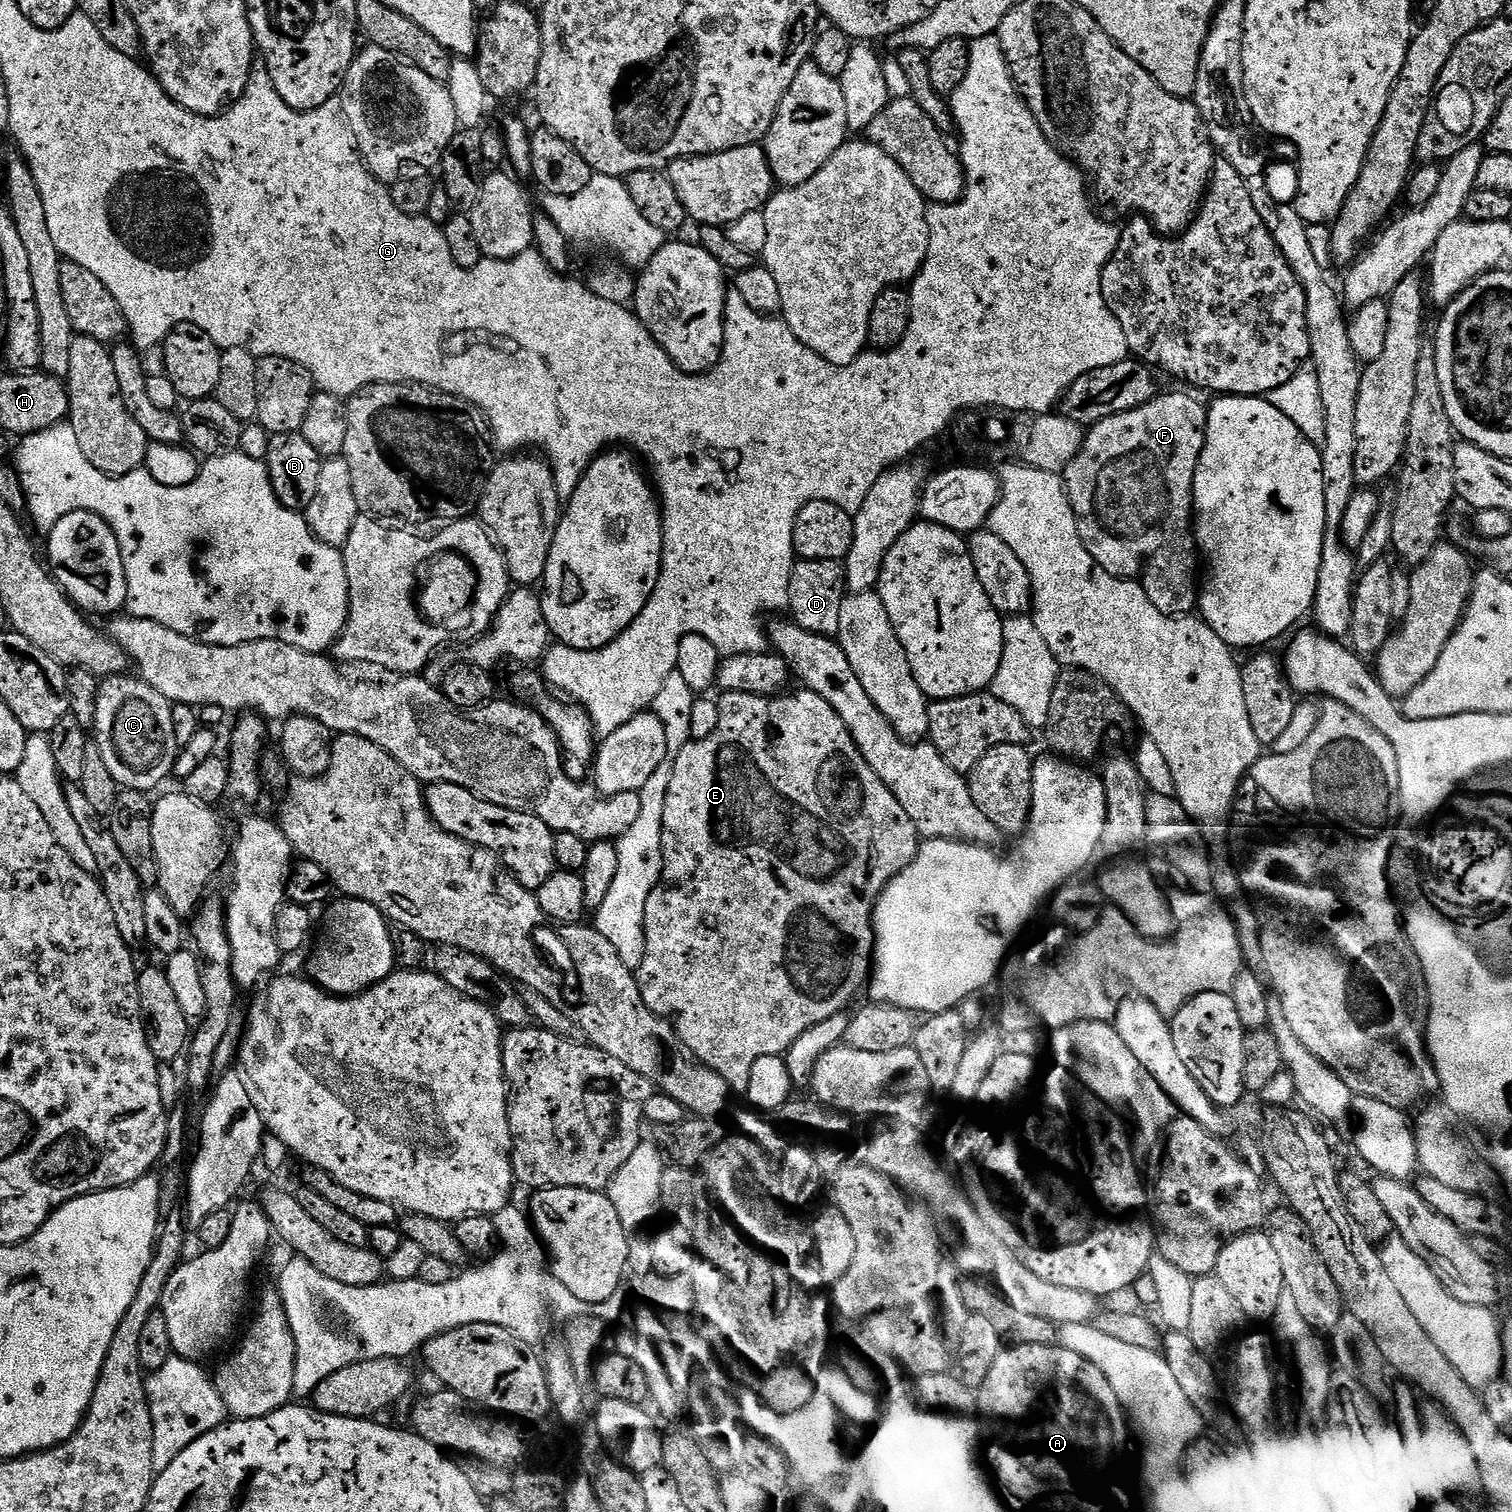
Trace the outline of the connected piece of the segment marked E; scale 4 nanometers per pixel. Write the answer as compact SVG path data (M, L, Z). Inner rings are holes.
M807 690L799 691L789 691L787 694L779 696L755 696L741 692L724 692L721 695L722 698L719 697L718 700L720 713L714 734L709 734L707 738L701 740L691 739L686 746L682 746L680 752L675 753L674 759L671 761L670 790L666 790L666 814L662 814L662 858L664 865L660 871L660 881L654 886L650 898L646 898L644 953L639 968L635 969L642 1002L646 1002L646 1006L654 1014L663 1016L676 1031L684 1047L710 1070L722 1074L722 1078L726 1078L729 1089L733 1093L738 1092L738 1094L746 1092L747 1084L750 1082L751 1067L754 1066L754 1062L758 1061L758 1058L762 1058L763 1055L783 1057L791 1049L795 1040L800 1039L803 1032L809 1032L818 1022L826 1022L826 1018L839 1015L859 992L865 991L870 980L876 951L876 931L872 928L872 914L876 911L876 903L888 883L898 874L902 874L902 870L906 870L906 866L910 866L910 862L914 862L916 851L920 849L922 843L922 837L917 832L910 814L906 814L906 810L902 810L902 802L898 802L898 798L894 798L894 794L888 789L886 782L882 782L882 778L878 778L878 774L872 769L870 762L866 762L866 758L858 750L850 730L846 730L846 722L842 722L842 718L838 718L838 710L834 710L834 706L830 706L830 702L826 702L826 698L822 698L818 694Z

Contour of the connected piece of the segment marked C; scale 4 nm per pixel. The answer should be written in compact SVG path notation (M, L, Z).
M125 674L108 678L100 685L98 694L98 714L94 725L94 739L101 751L107 769L113 775L121 789L151 793L164 779L172 776L172 768L176 765L178 745L174 738L174 718L172 704L158 690L154 690L145 680L133 678Z

